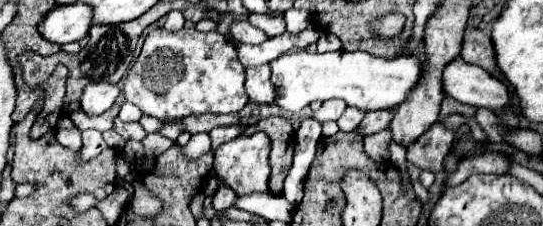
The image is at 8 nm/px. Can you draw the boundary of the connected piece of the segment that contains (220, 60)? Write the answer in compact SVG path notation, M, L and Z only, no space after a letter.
M155 27L147 33L141 55L123 81L125 99L137 105L143 115L161 121L173 121L185 115L199 113L239 113L247 105L245 69L237 61L235 45L225 41L219 31L197 31L183 27L181 31L167 31Z

